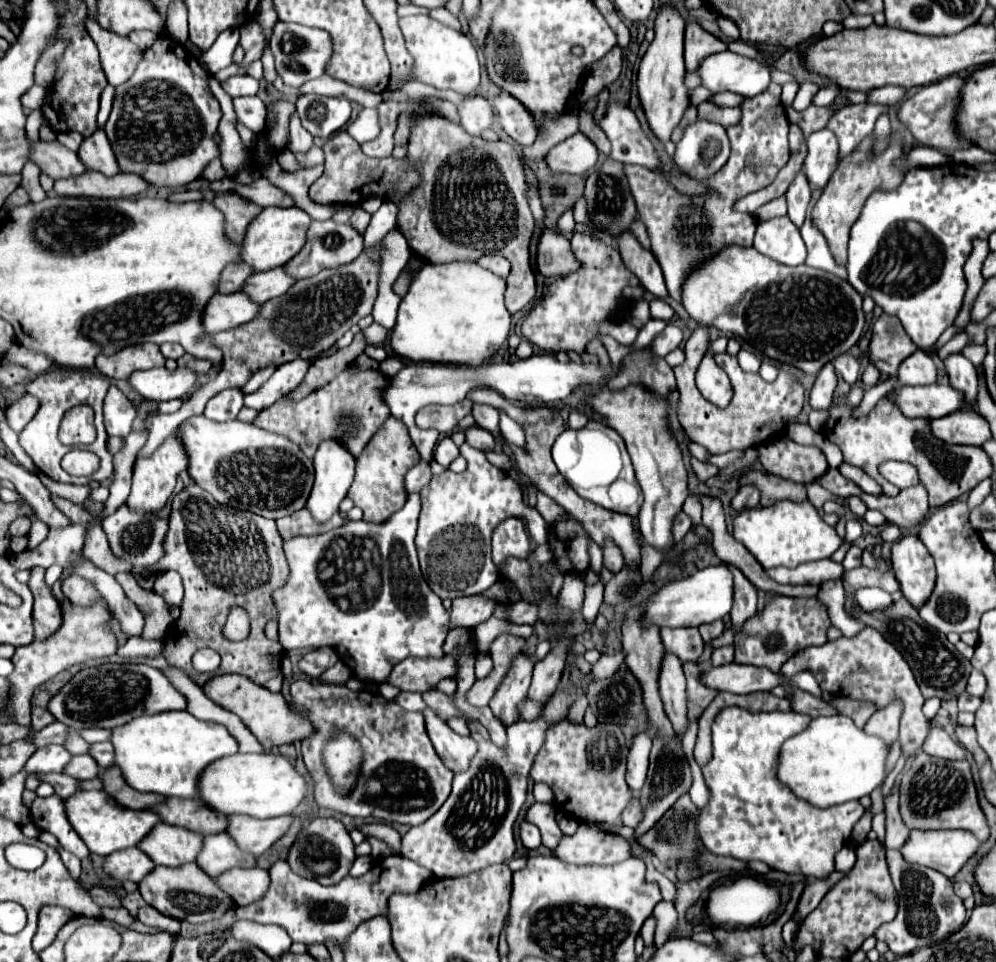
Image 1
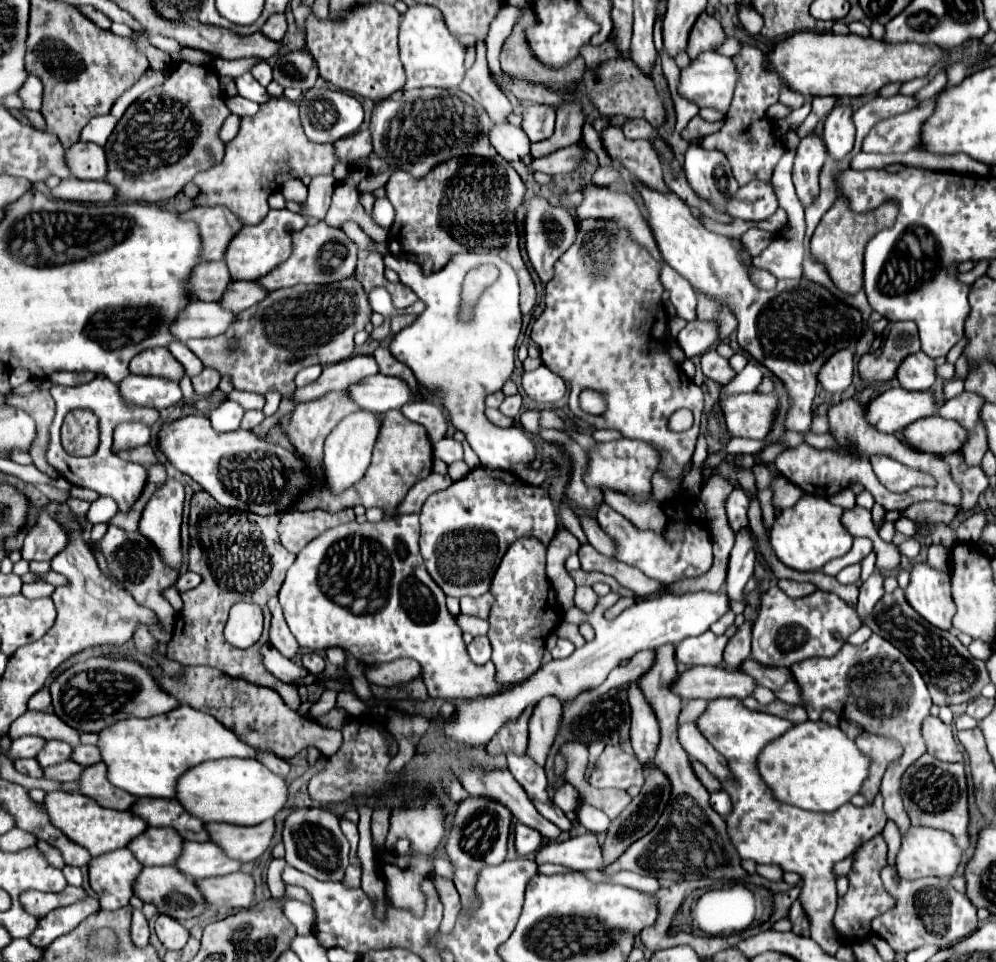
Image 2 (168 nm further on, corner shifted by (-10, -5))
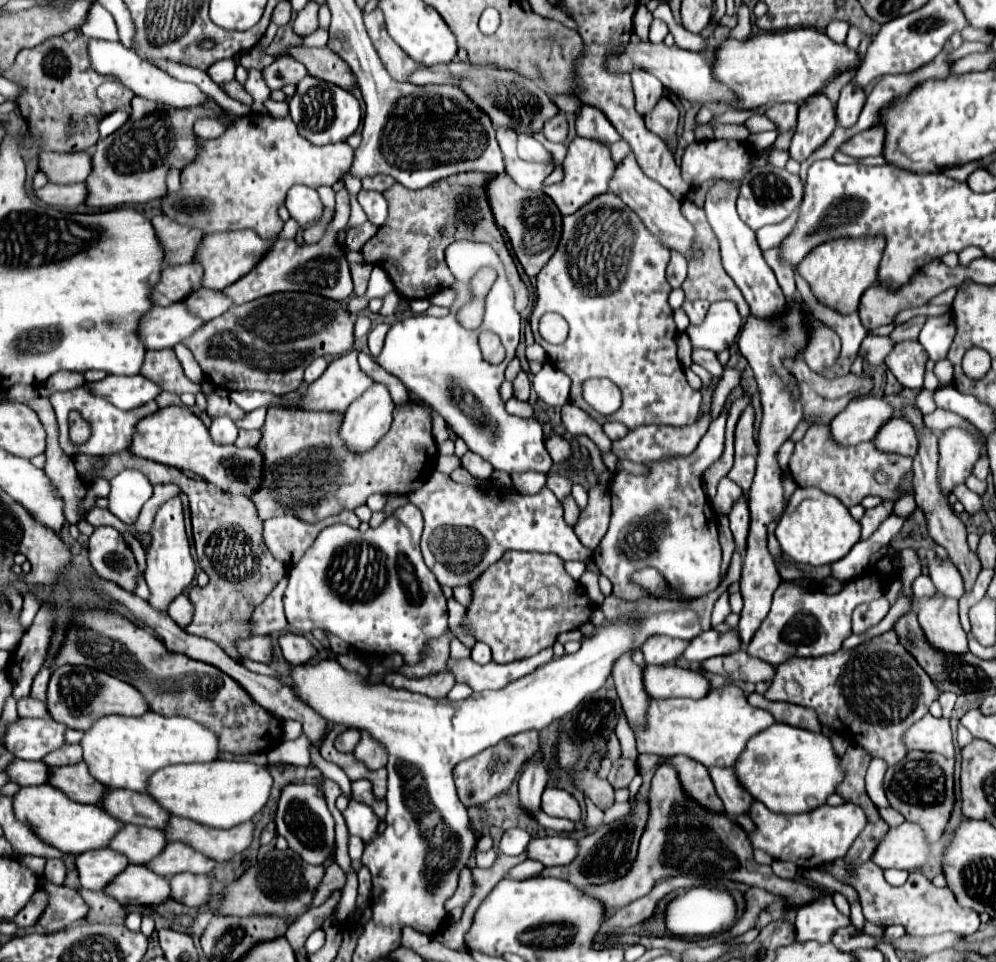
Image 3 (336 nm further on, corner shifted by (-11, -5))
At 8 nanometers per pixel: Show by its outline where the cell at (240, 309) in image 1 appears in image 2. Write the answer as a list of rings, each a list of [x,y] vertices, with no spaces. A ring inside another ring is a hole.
[[[194,300],[180,310],[180,314],[172,322],[172,336],[180,342],[188,338],[210,338],[222,334],[232,322],[234,314],[222,310],[216,302],[200,302]]]

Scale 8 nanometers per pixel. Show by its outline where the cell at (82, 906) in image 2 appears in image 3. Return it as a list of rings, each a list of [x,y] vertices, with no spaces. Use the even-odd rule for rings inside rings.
[[[45,880],[45,886],[49,886],[49,906],[39,918],[39,926],[49,930],[63,930],[75,920],[83,920],[87,916],[87,904],[79,896],[79,892],[67,888],[67,886],[55,886]]]

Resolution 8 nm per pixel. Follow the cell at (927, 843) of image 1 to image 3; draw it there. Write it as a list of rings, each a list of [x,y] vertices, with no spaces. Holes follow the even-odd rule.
[[[913,822],[891,828],[871,860],[883,870],[897,868],[909,872],[921,868],[929,860],[929,842],[925,832]]]

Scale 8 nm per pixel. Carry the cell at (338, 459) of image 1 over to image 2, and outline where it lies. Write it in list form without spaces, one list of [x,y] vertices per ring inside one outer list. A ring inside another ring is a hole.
[[[358,410],[358,412],[348,414],[328,434],[326,444],[324,444],[324,466],[326,466],[326,480],[334,492],[342,492],[344,488],[352,486],[366,474],[378,432],[380,432],[380,422],[376,418],[376,412]]]

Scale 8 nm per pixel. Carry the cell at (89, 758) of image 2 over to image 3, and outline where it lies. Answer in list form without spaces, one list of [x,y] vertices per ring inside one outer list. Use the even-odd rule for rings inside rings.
[[[65,744],[63,748],[49,752],[43,758],[49,766],[69,766],[69,764],[77,764],[83,762],[83,750],[79,744]]]

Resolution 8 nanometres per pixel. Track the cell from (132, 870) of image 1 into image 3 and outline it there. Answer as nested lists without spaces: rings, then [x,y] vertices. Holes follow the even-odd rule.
[[[101,848],[101,850],[89,850],[85,854],[79,854],[75,858],[77,872],[81,886],[87,890],[105,890],[125,866],[129,866],[129,860],[125,854],[119,854],[111,848]]]

